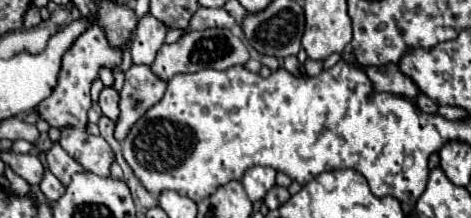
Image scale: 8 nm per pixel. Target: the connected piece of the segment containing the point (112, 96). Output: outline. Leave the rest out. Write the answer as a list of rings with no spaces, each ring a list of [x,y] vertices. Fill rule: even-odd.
[[[105,87],[99,97],[99,107],[105,117],[109,117],[111,121],[117,121],[119,119],[119,93],[113,87]]]

